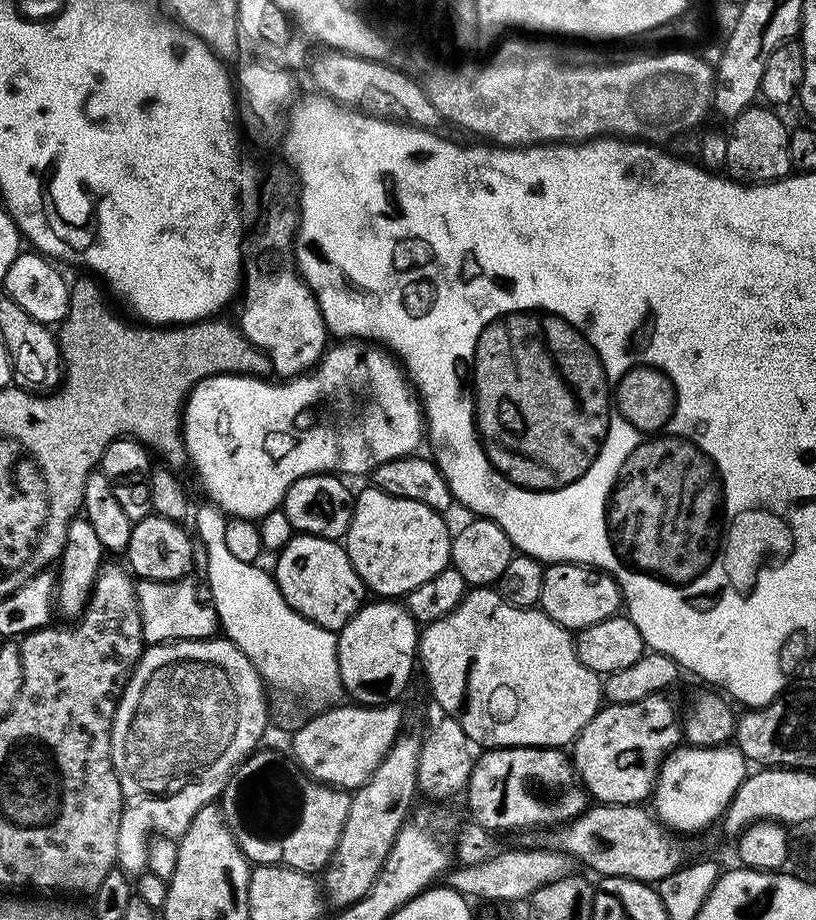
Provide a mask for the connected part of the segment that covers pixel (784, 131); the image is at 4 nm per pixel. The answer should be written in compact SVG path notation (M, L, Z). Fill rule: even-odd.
M749 106L745 112L735 116L731 121L732 129L727 129L726 172L731 179L745 184L771 184L774 180L783 180L792 172L790 128L780 121L776 113L779 111L768 106L756 107Z

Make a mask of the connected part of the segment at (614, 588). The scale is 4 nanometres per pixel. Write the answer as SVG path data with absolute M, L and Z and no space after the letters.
M549 564L544 569L538 608L563 628L579 630L617 615L622 597L616 579L599 568L589 568L587 564Z

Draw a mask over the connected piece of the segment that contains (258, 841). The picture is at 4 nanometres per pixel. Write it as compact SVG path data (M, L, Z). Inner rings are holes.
M257 750L246 757L232 772L232 777L218 797L220 813L224 816L224 824L230 830L234 842L238 842L242 854L253 865L283 864L286 868L297 868L299 872L312 874L327 865L332 851L338 846L352 798L347 791L313 780L301 772L299 767L289 763L286 756L285 760L280 752L263 750Z

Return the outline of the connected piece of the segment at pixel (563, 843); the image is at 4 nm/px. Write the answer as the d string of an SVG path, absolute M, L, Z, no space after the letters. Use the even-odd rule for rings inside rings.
M597 803L548 834L547 847L565 852L573 861L582 860L600 878L625 876L631 880L658 882L686 860L680 845L681 837L665 828L649 809L647 812L640 804Z

